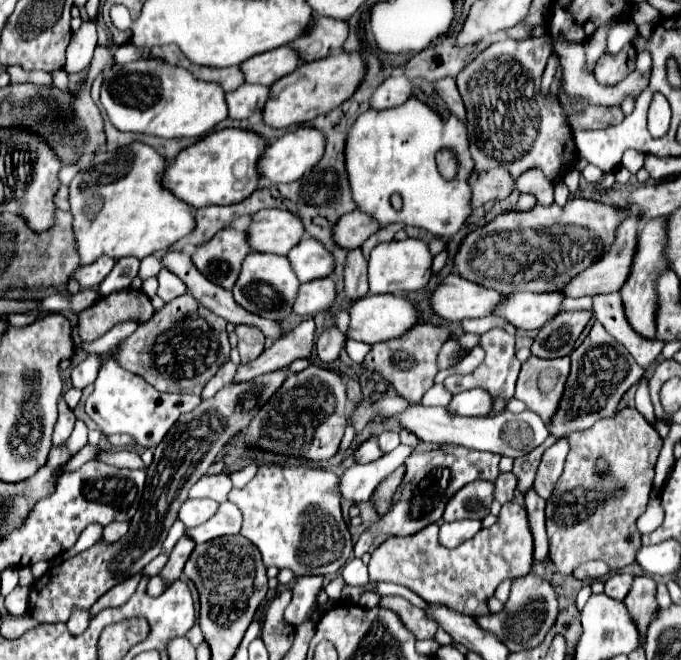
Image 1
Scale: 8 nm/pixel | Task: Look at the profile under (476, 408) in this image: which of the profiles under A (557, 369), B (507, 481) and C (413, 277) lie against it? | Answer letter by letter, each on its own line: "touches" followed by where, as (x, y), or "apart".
A: apart
B: apart
C: apart

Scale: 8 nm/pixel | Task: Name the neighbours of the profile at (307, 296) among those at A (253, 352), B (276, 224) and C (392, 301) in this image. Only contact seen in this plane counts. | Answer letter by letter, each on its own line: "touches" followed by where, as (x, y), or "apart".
A: apart
B: apart
C: apart

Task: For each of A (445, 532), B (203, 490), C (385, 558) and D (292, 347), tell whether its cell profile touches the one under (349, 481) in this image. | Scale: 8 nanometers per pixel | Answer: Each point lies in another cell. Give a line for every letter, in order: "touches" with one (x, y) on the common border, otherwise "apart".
A: apart
B: apart
C: apart
D: apart

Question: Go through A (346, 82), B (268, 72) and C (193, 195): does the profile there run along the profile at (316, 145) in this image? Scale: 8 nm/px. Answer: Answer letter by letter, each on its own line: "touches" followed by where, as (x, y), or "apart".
A: touches (295, 126)
B: apart
C: touches (259, 162)

